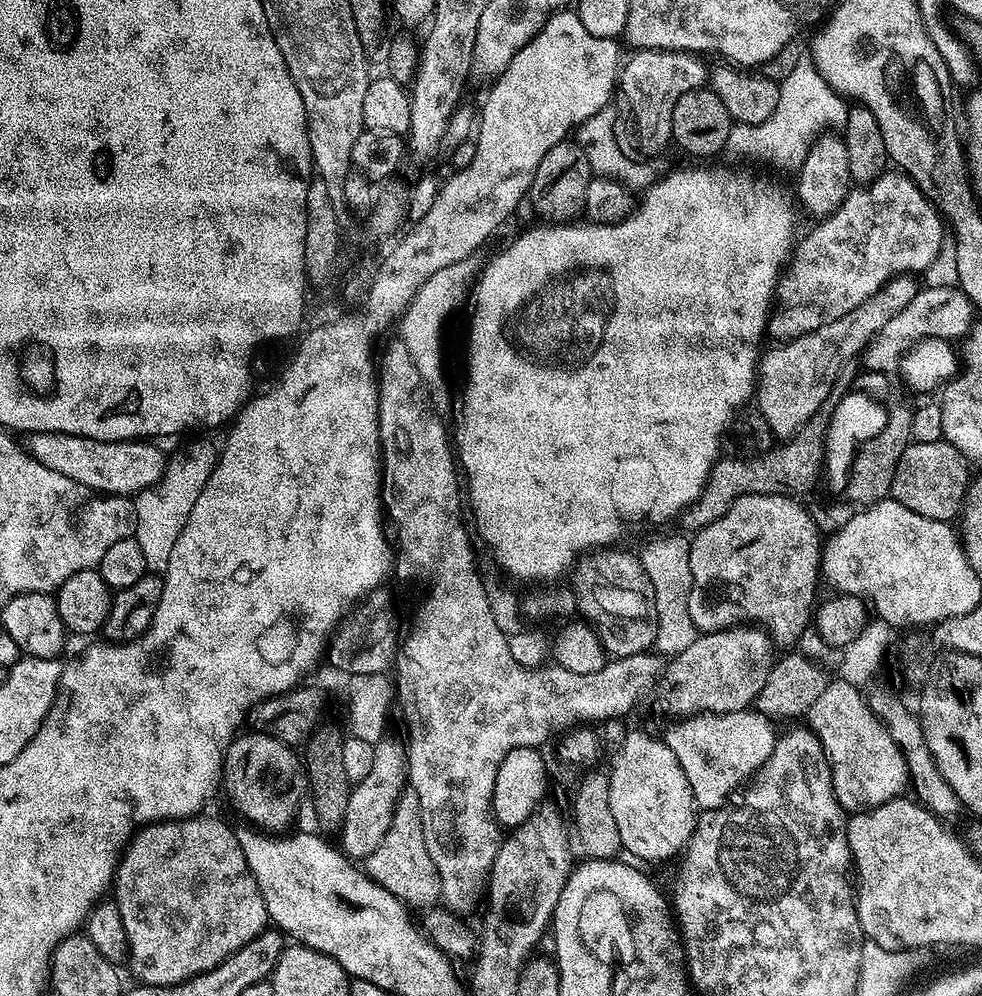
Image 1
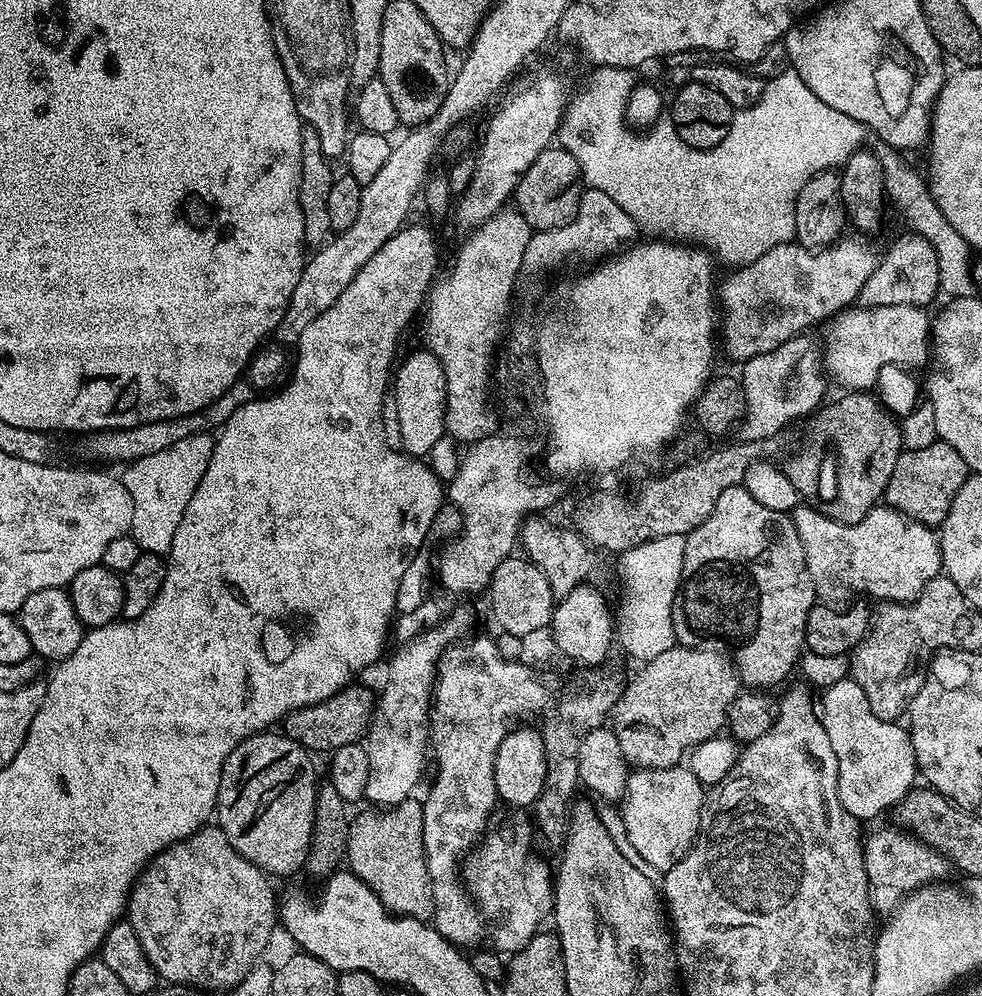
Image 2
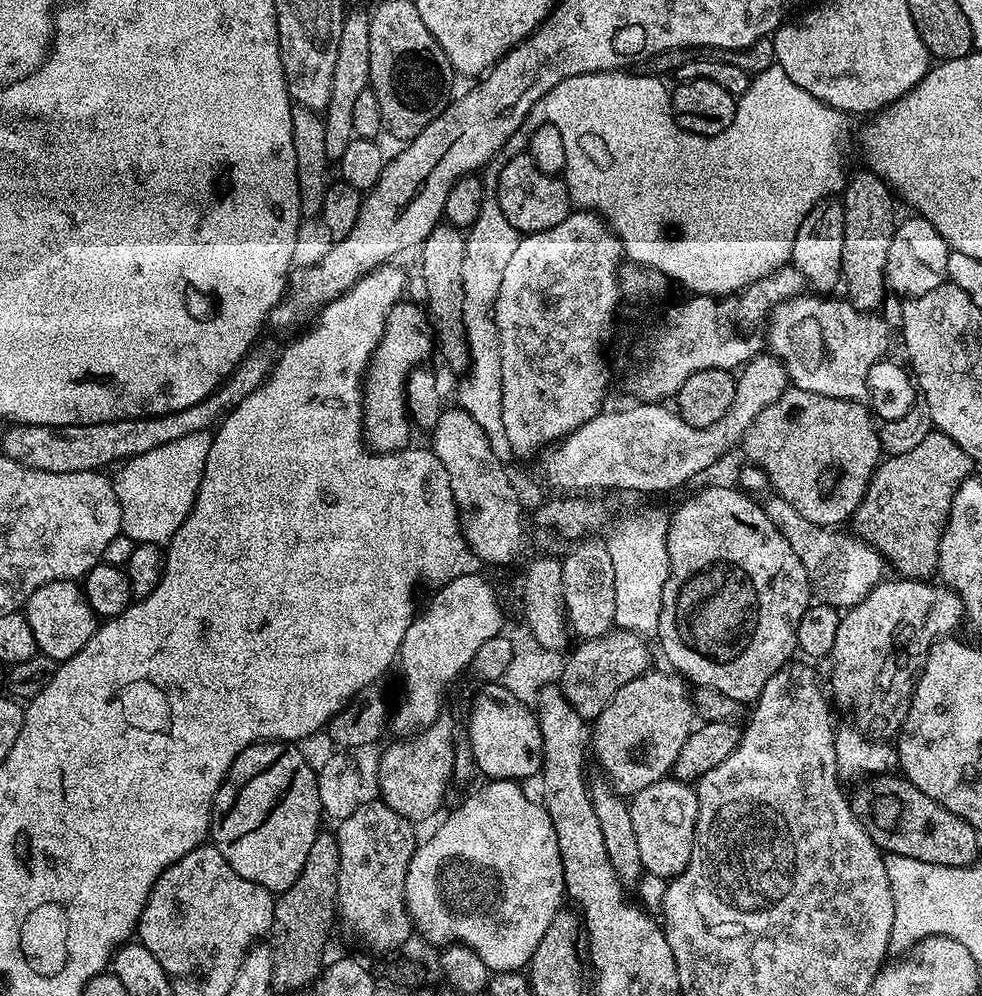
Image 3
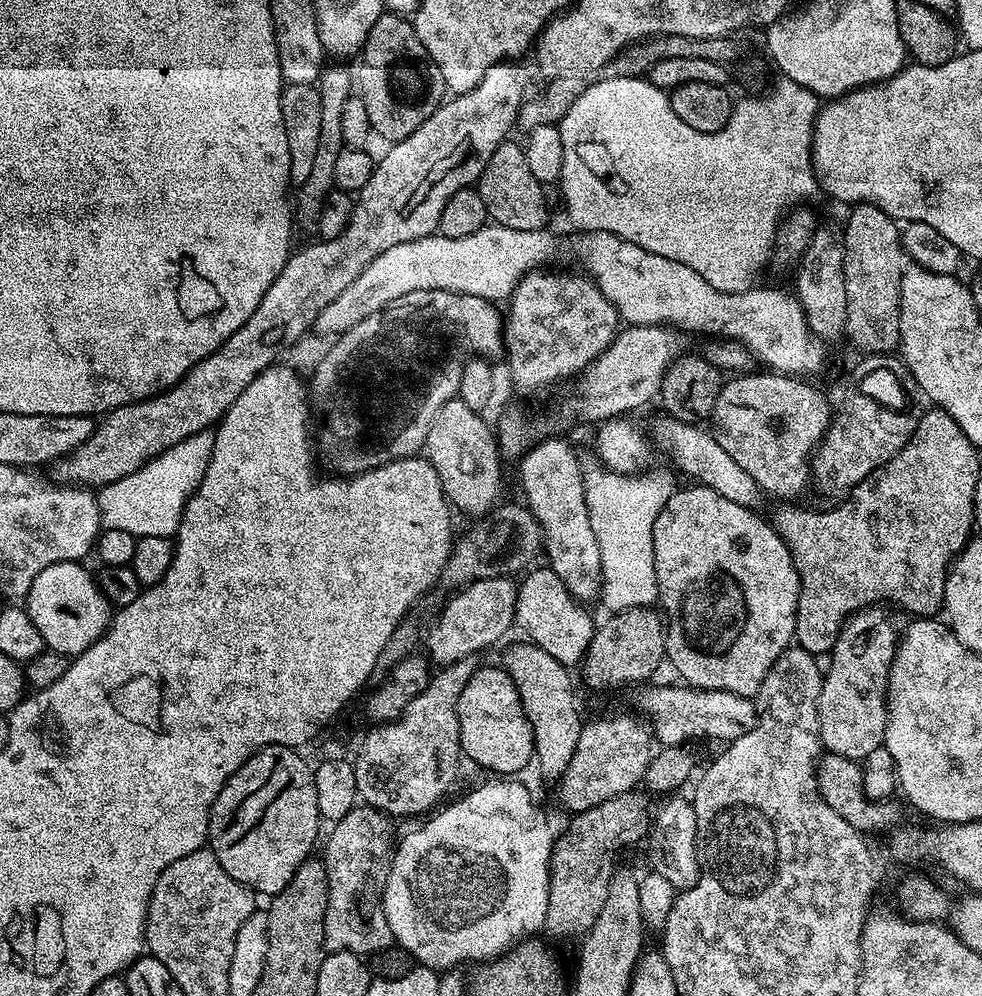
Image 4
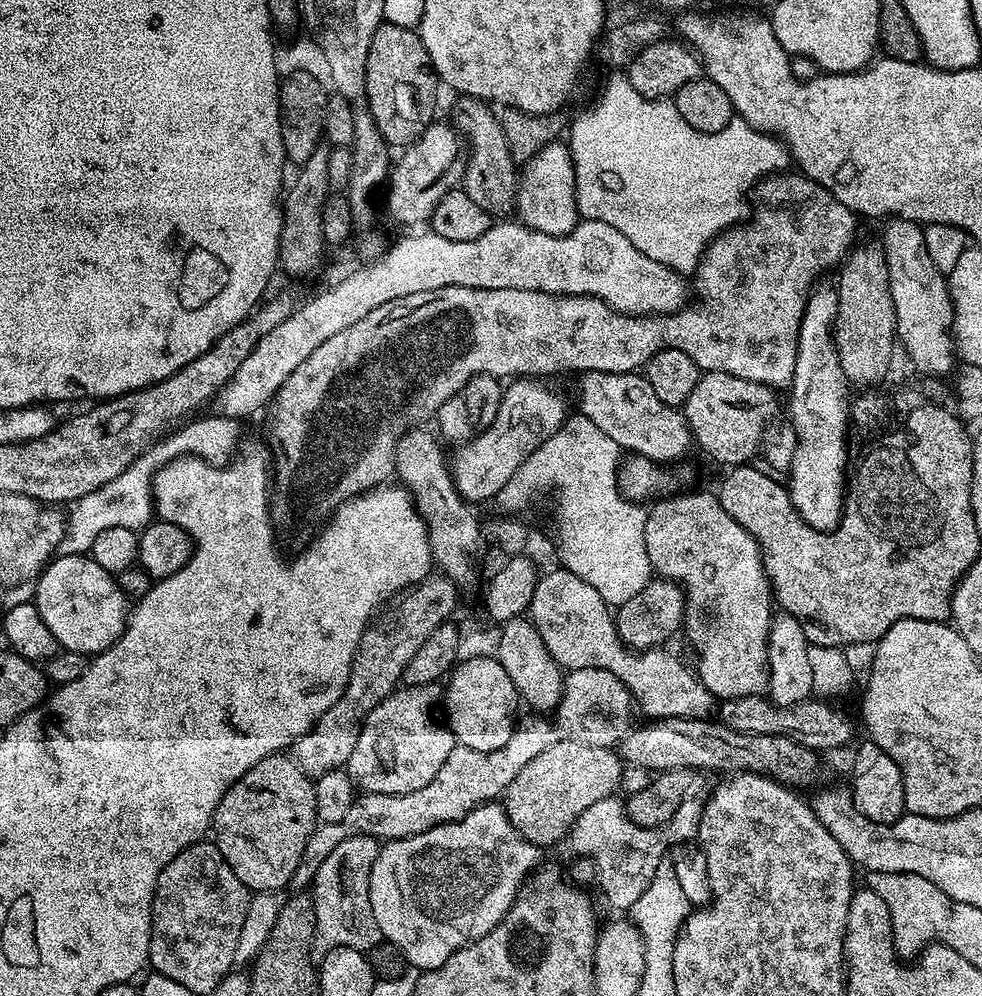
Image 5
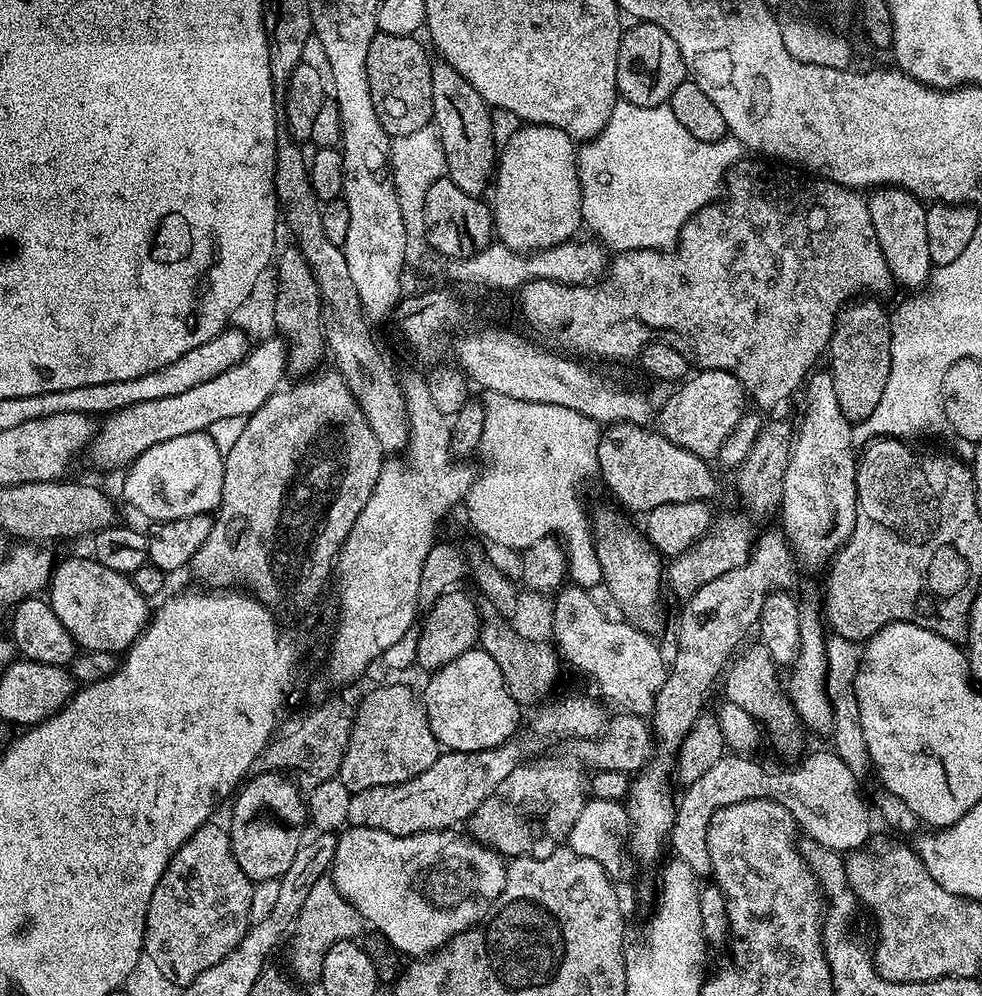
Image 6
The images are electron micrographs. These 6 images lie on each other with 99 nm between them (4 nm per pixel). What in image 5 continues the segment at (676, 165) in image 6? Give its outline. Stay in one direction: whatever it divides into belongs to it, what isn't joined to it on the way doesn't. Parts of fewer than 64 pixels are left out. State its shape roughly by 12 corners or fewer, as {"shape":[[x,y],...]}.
{"shape":[[612,74],[566,136],[579,215],[695,273],[783,140]]}

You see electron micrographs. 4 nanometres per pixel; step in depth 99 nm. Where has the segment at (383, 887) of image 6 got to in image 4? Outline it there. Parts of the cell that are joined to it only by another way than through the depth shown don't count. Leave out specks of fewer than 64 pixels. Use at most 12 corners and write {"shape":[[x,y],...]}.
{"shape":[[494,778],[399,837],[384,887],[417,965],[539,933],[552,832]]}

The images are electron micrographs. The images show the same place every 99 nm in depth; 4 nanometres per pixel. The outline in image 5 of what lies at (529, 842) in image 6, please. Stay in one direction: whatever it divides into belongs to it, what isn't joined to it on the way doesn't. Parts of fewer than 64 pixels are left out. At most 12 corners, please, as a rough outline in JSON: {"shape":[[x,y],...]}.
{"shape":[[559,740],[510,782],[524,840],[556,844],[619,789],[619,751]]}

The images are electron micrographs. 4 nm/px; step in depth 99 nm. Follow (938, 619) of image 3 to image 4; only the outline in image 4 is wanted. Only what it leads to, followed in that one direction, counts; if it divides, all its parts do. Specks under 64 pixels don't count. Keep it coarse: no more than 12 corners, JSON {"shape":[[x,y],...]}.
{"shape":[[845,620],[823,673],[820,743],[863,762],[884,742],[898,628]]}

